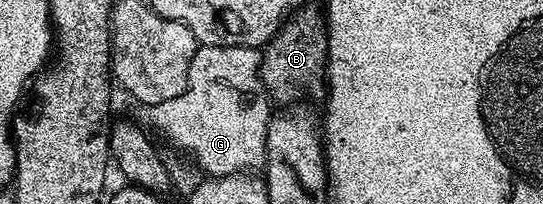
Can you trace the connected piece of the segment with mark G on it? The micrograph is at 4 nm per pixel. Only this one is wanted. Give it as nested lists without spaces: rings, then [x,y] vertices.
[[[246,46],[198,47],[190,62],[186,90],[170,101],[145,107],[143,123],[153,133],[161,132],[174,147],[189,152],[209,177],[263,169],[270,97],[260,77],[260,57],[257,49]]]

